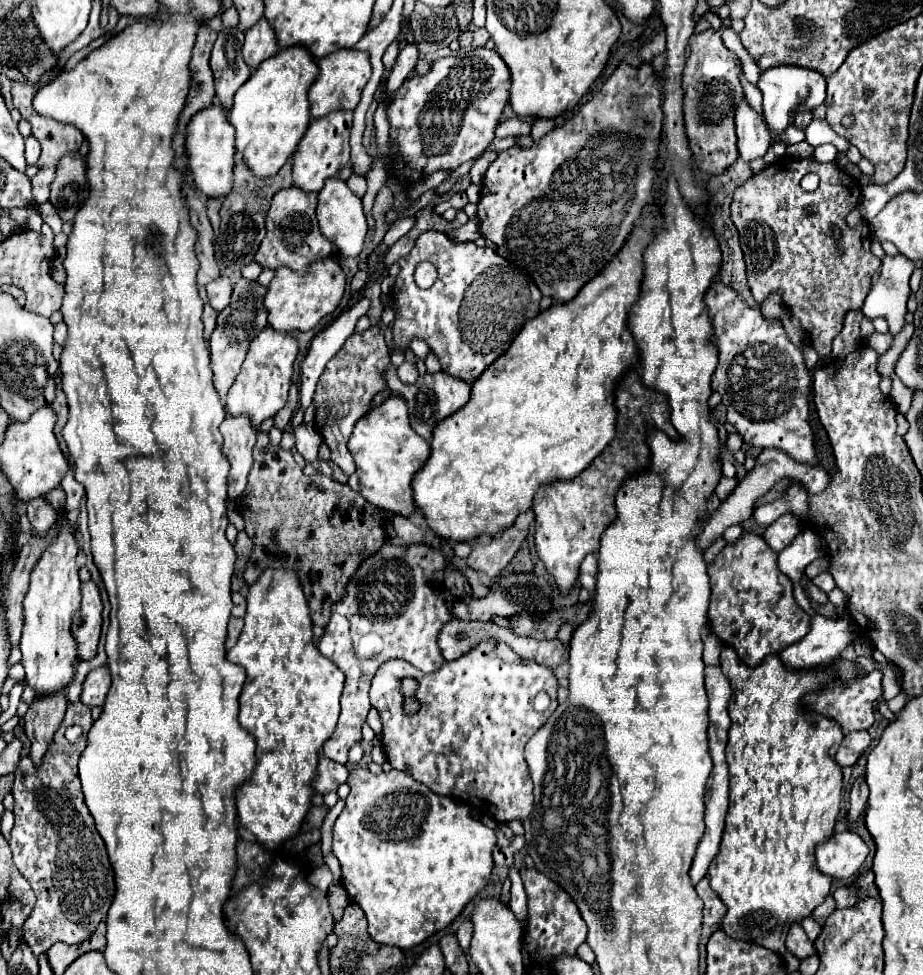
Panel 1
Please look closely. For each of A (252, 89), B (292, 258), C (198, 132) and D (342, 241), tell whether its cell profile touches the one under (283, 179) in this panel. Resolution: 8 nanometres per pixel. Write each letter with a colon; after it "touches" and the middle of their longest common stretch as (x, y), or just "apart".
A: touches (257, 175)
B: touches (266, 218)
C: touches (233, 178)
D: apart

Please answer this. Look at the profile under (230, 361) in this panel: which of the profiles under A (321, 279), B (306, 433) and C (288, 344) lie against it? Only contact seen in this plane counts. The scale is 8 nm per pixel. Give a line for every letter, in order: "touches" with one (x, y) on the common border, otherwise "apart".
A: touches (264, 305)
B: apart
C: touches (242, 363)

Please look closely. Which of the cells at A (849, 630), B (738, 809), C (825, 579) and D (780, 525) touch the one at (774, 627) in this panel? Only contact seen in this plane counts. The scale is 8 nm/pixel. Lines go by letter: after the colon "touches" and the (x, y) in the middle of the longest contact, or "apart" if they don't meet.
A: touches (809, 621)
B: touches (742, 660)
C: apart
D: touches (770, 546)

